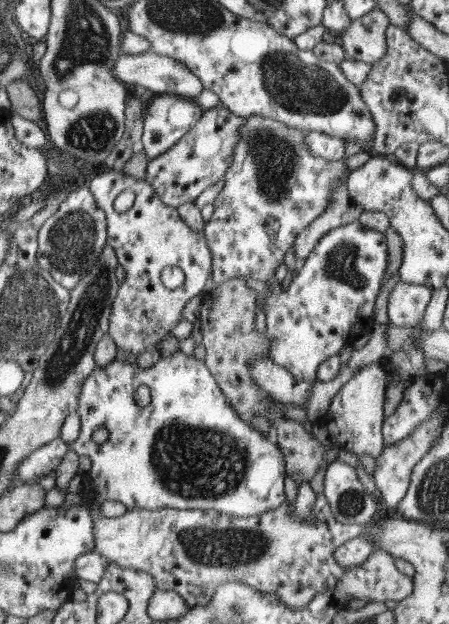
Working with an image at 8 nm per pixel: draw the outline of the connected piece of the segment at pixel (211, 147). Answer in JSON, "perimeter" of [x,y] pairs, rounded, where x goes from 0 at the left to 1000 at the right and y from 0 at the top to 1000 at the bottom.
{"perimeter":[[[499,168],[457,176],[445,191],[408,216],[392,232],[343,252],[327,261],[325,287],[341,296],[343,308],[379,332],[396,333],[434,324],[477,293],[494,292],[503,272],[517,263],[521,236],[535,223],[530,207],[557,194],[521,184]]]}

